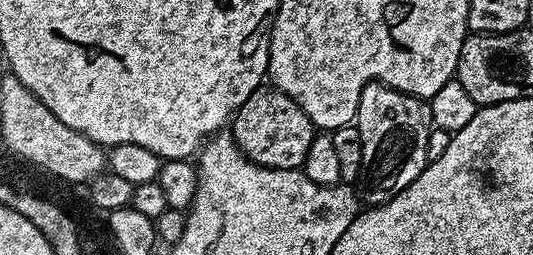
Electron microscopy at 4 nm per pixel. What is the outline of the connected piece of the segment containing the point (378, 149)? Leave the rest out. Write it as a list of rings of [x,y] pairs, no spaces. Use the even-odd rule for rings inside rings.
[[[370,82],[365,84],[361,92],[359,107],[355,113],[354,125],[361,132],[361,175],[362,185],[367,185],[371,191],[368,192],[368,203],[378,204],[387,202],[391,195],[400,194],[421,172],[427,167],[427,149],[429,148],[429,132],[431,131],[431,108],[422,98],[414,98],[411,94],[401,92],[397,88],[387,86],[384,82]]]

